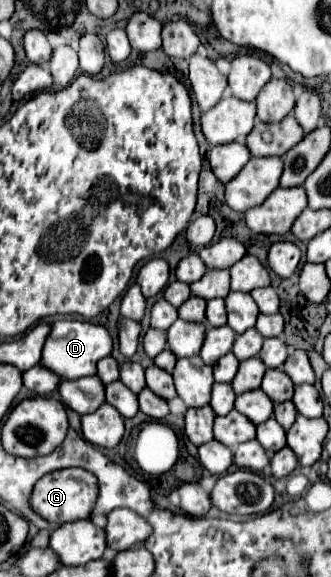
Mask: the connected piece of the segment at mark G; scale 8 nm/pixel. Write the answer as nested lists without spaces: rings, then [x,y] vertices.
[[[62,468],[62,470],[42,476],[36,482],[32,496],[30,496],[30,508],[46,522],[66,524],[66,522],[74,522],[80,518],[88,518],[94,506],[96,494],[98,494],[98,480],[90,472],[82,468]]]

